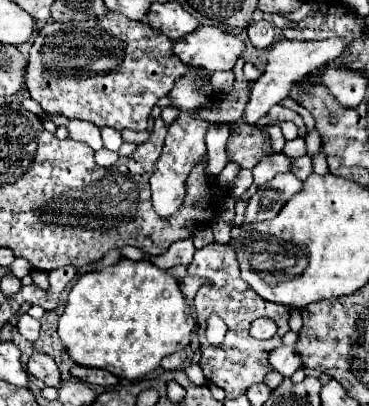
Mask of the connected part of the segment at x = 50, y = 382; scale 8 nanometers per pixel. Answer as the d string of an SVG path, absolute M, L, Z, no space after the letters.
M35 352L29 362L27 362L27 372L31 376L35 376L37 380L41 380L45 386L53 386L53 388L59 388L61 386L61 374L59 374L59 368L55 364L55 360L47 354L39 354Z

